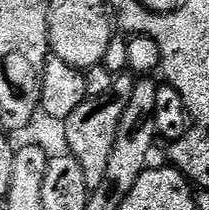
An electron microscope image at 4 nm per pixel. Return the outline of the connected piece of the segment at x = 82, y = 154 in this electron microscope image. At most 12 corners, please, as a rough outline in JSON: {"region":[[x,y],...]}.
{"region":[[134,74],[88,97],[62,124],[88,192],[97,189],[129,105]]}

